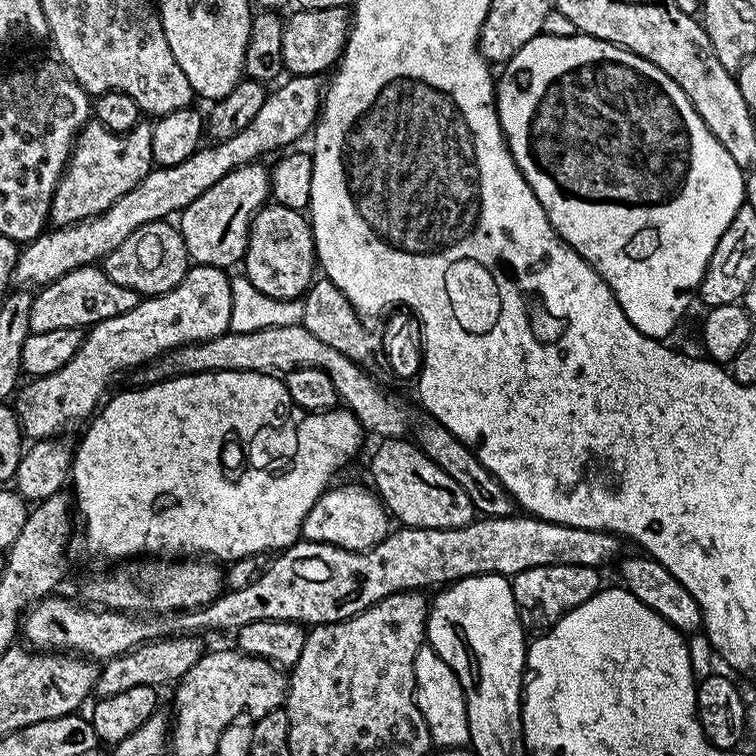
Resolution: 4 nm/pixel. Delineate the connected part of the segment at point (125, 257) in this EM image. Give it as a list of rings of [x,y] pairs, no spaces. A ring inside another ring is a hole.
[[[155,220],[146,226],[138,226],[122,246],[103,257],[102,267],[118,286],[126,286],[147,298],[174,290],[174,286],[186,278],[190,261],[179,227],[168,220]]]

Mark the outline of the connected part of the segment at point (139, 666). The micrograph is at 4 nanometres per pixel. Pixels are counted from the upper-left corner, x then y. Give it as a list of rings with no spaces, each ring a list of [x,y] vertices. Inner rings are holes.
[[[169,636],[163,640],[148,640],[145,644],[139,644],[134,650],[130,650],[121,656],[115,656],[113,660],[103,661],[102,667],[96,674],[97,697],[123,694],[134,686],[150,686],[151,688],[163,689],[163,684],[175,685],[198,662],[206,648],[198,636]]]

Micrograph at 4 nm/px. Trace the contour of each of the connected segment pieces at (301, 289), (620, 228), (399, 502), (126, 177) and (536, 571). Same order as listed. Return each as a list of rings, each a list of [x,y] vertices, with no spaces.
[[[272,202],[252,217],[252,226],[248,230],[248,249],[245,250],[242,261],[242,272],[255,288],[262,290],[262,294],[279,300],[301,299],[311,288],[314,279],[312,271],[317,271],[317,268],[316,244],[312,240],[312,226],[303,211]]]
[[[577,34],[574,36],[539,35],[531,38],[516,54],[503,65],[504,73],[499,73],[496,85],[496,113],[500,119],[500,129],[508,142],[508,149],[530,190],[542,202],[542,210],[546,210],[546,218],[560,239],[574,249],[587,264],[610,286],[614,298],[622,306],[622,314],[637,330],[652,340],[663,341],[676,328],[676,323],[684,316],[684,311],[694,304],[694,293],[699,289],[702,278],[706,274],[706,266],[710,262],[710,254],[714,254],[714,246],[718,246],[718,238],[730,226],[734,214],[740,205],[745,203],[745,173],[726,154],[722,142],[710,134],[706,122],[694,110],[690,98],[654,62],[646,62],[646,58],[636,56],[632,52],[599,40],[593,36]]]
[[[384,438],[372,456],[372,484],[385,509],[406,528],[446,530],[461,528],[474,518],[474,509],[466,490],[446,474],[411,439]]]
[[[89,122],[80,129],[73,145],[72,154],[68,158],[68,165],[64,168],[64,173],[60,176],[58,186],[52,195],[52,205],[48,211],[51,223],[56,226],[67,226],[79,224],[82,220],[90,220],[93,216],[100,216],[122,194],[134,190],[142,178],[152,171],[152,151],[150,150],[150,138],[152,137],[152,124],[141,122],[132,127],[129,132],[123,134],[106,130],[106,126]]]
[[[534,566],[511,577],[512,593],[525,633],[543,634],[570,610],[582,606],[602,587],[601,573],[590,566]]]

